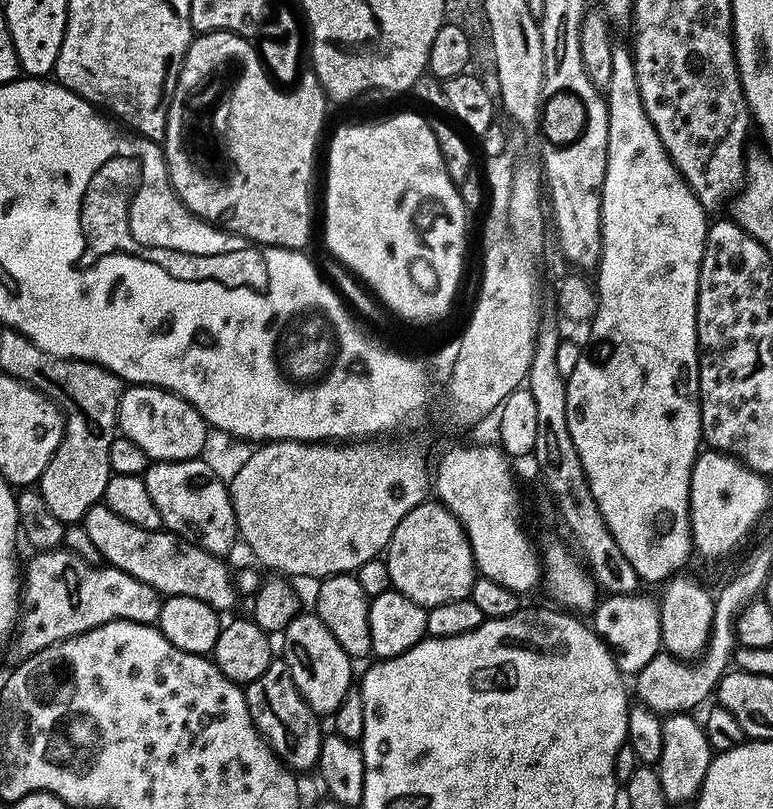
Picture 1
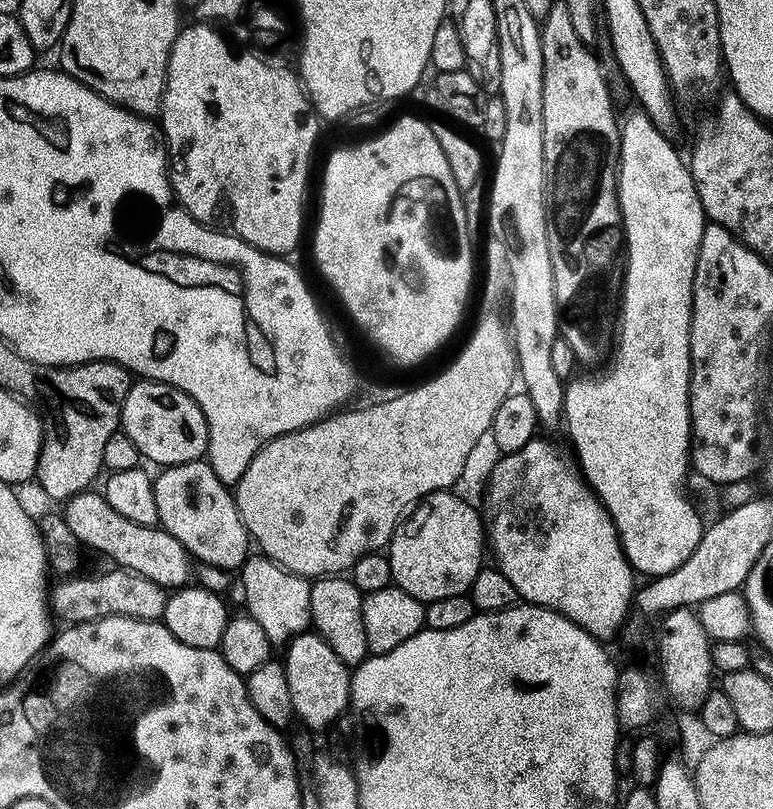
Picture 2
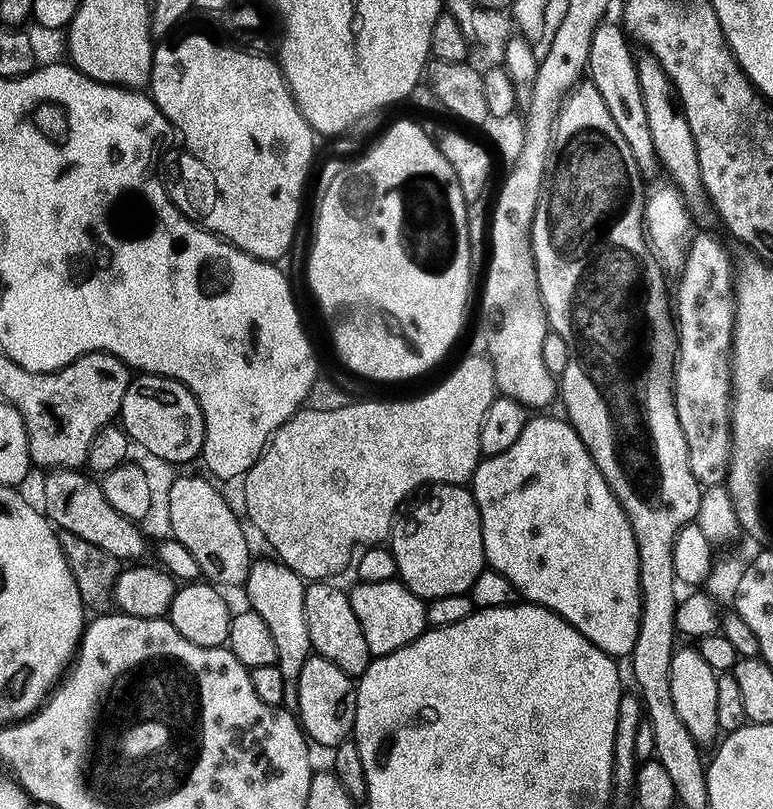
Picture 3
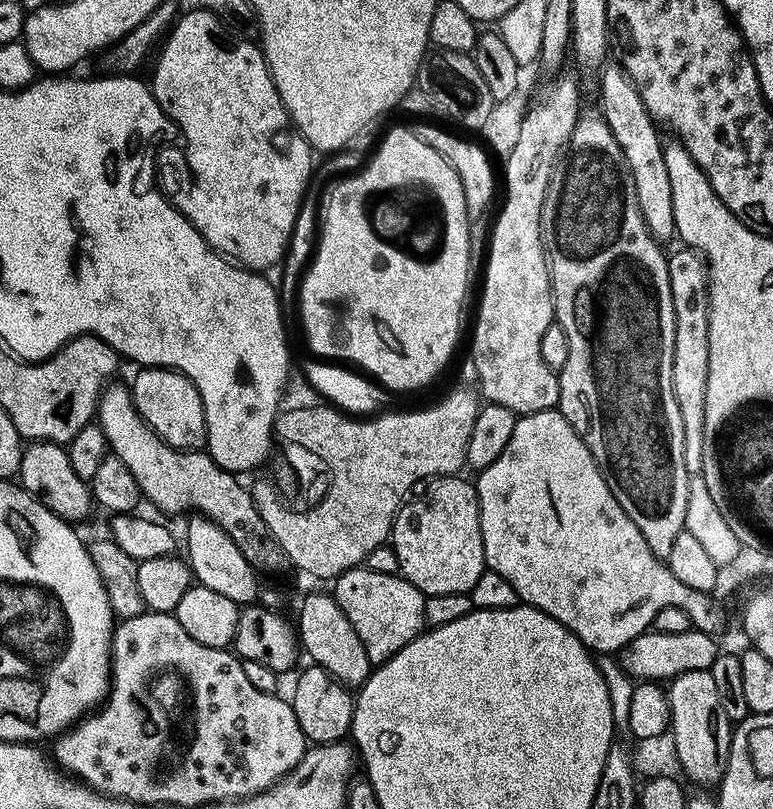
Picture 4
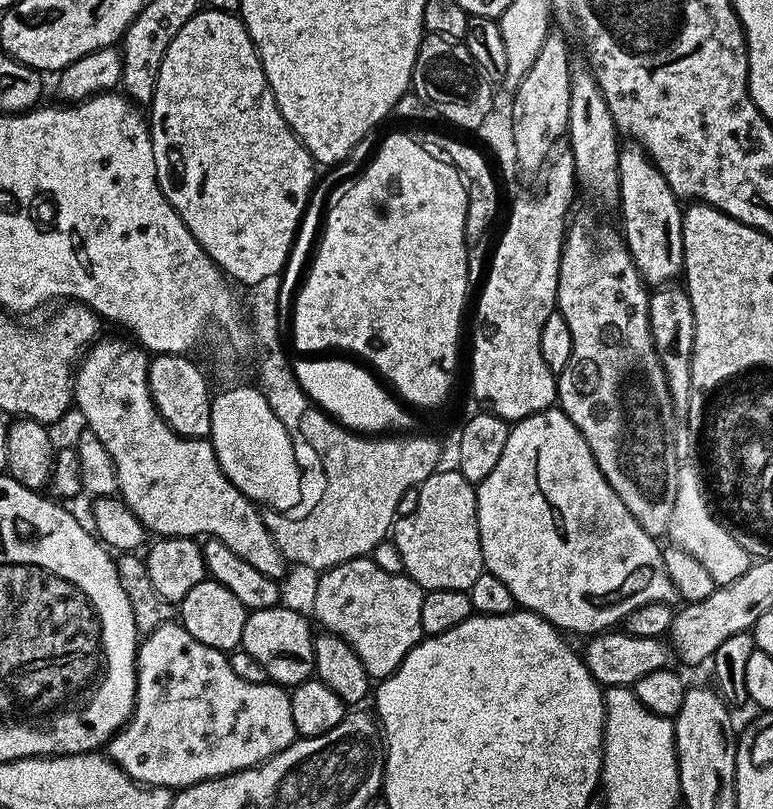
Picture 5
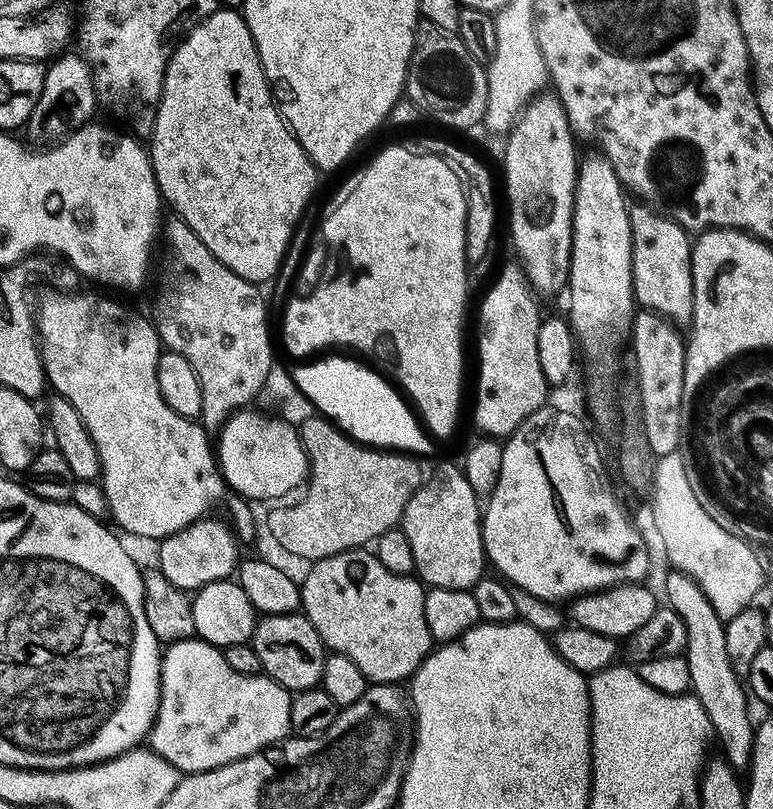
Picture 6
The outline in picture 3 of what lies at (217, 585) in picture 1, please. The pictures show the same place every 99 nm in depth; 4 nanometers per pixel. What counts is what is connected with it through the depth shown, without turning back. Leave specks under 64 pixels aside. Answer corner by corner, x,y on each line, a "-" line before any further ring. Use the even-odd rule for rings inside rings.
52,470
45,476
48,477
44,480
42,508
60,532
78,534
82,542
94,542
98,550
106,550
106,554
114,554
121,562
140,562
147,552
149,555
150,540
140,531
139,523
119,516
114,506
106,502
106,494
102,494
99,483
95,479
89,478
80,470

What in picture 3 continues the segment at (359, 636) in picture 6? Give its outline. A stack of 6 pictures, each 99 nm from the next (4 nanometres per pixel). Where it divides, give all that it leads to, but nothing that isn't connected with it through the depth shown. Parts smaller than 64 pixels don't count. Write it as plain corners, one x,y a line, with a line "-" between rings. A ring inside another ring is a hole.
399,579
365,584
356,582
353,585
348,592
350,606
354,606
354,614
362,625
362,634
366,634
366,646
370,646
372,657
402,650
402,646
417,640
429,627
425,601
415,596

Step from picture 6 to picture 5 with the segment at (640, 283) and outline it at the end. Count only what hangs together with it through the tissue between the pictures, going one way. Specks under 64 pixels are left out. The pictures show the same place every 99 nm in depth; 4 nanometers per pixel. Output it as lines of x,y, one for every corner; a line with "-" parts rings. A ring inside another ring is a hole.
635,142
625,143
619,154
619,184
620,198
619,205
622,206
622,216
624,218
624,232
622,231
625,247
632,254
635,266
639,269
645,283
657,288
671,283
672,278
681,275
684,266
684,239
682,238
683,209
679,200
669,183
657,170
657,166
648,157
648,153

